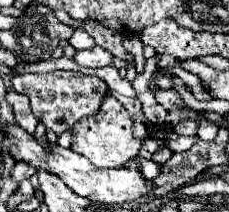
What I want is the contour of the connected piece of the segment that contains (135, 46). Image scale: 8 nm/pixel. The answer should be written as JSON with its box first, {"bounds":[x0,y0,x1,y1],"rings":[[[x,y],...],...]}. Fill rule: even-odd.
{"bounds":[123,35,145,73],"rings":[[[128,35],[123,37],[123,46],[127,52],[130,52],[135,60],[138,73],[143,71],[145,58],[143,56],[143,43],[137,35]]]}

